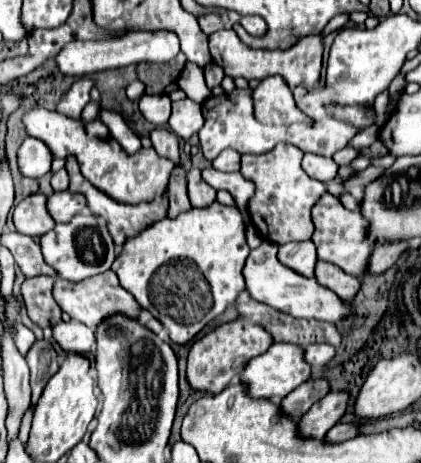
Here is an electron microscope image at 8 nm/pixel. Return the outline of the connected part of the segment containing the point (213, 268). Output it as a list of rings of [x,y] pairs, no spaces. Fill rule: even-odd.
[[[220,202],[210,204],[210,208],[190,208],[176,218],[164,218],[144,228],[138,238],[126,240],[120,256],[114,260],[112,270],[116,272],[124,290],[128,290],[136,302],[150,310],[170,332],[172,342],[184,344],[192,340],[210,320],[226,310],[228,304],[234,304],[236,296],[244,290],[242,266],[250,248],[244,238],[242,214],[234,206]]]

